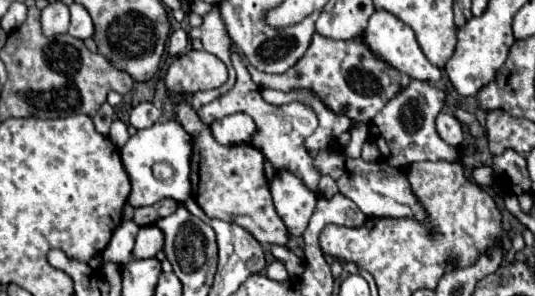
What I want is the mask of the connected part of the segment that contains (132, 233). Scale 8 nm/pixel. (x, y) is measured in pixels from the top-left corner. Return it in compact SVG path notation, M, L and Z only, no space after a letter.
M123 220L115 228L107 248L101 252L103 260L111 260L115 264L127 264L129 260L133 260L133 246L135 246L137 230L139 226L133 220Z

